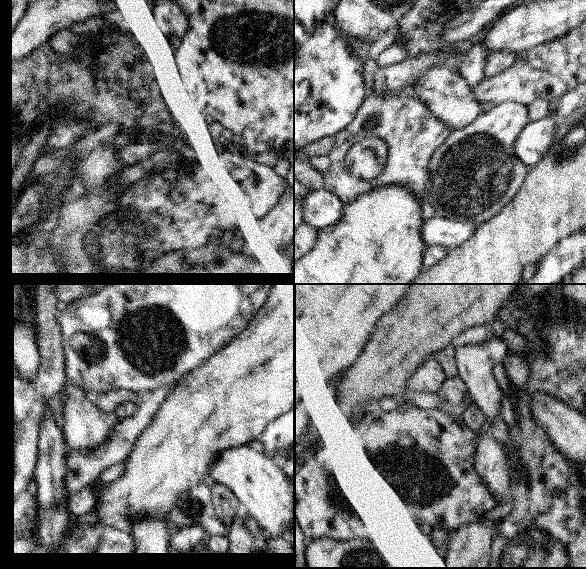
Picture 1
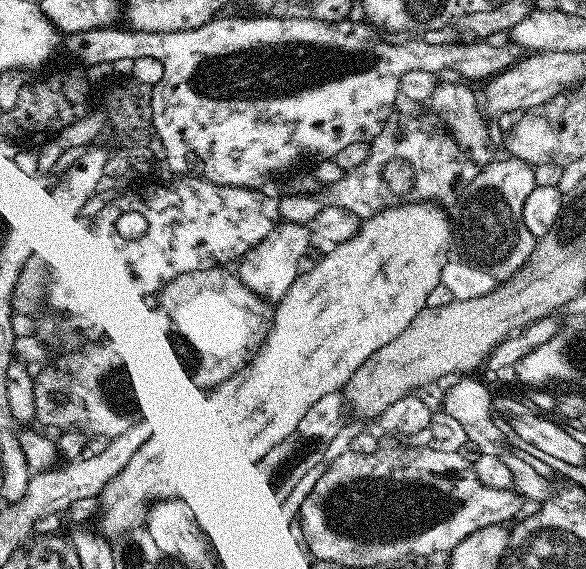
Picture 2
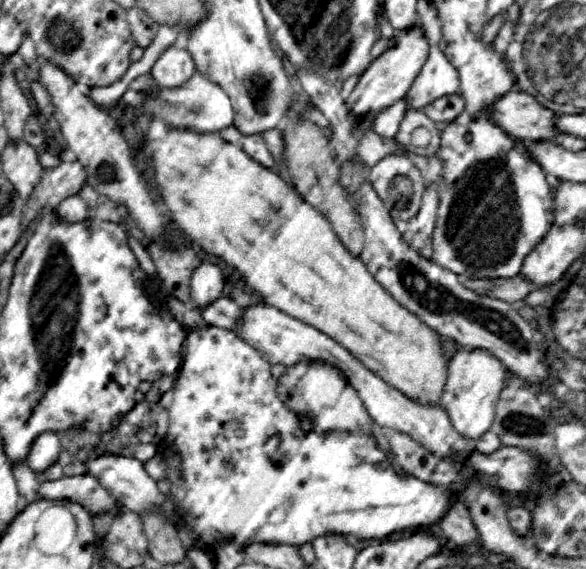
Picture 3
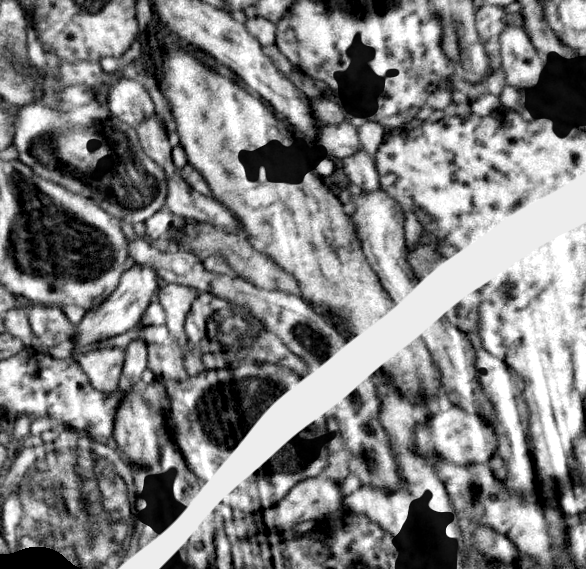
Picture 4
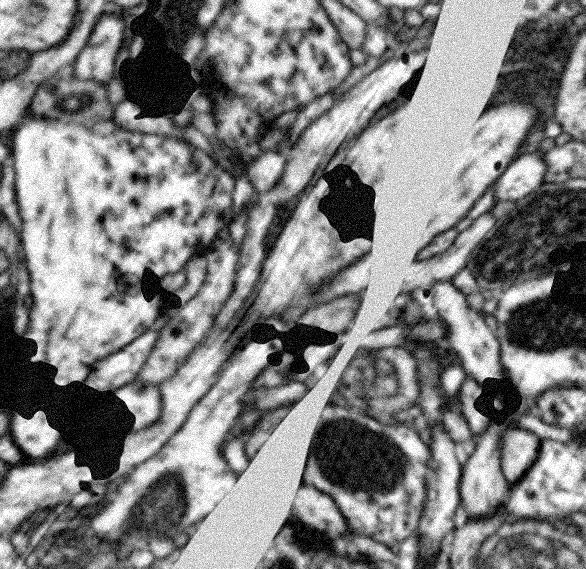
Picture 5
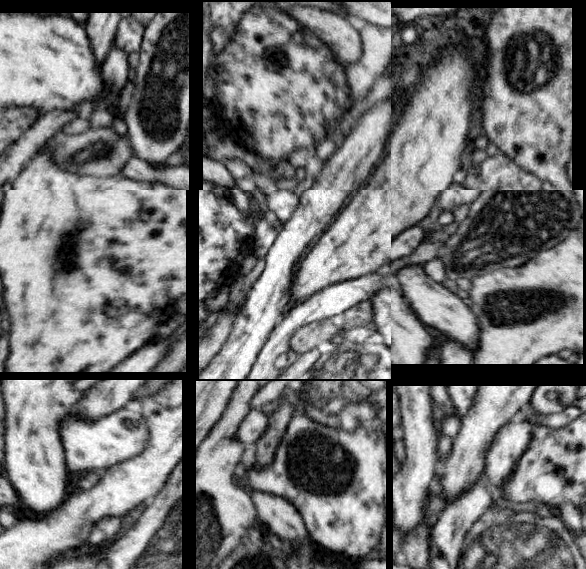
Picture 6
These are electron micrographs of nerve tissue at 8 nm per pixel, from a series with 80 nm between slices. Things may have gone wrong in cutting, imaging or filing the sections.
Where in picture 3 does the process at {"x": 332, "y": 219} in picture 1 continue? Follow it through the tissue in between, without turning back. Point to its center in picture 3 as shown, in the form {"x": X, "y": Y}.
{"x": 207, "y": 287}

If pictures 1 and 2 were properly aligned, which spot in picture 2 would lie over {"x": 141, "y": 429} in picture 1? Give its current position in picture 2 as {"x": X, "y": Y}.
{"x": 106, "y": 473}

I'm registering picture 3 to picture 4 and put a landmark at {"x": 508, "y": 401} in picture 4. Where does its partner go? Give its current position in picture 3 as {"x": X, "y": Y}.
{"x": 425, "y": 459}

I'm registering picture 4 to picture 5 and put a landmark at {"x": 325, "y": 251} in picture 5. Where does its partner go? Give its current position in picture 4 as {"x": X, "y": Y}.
{"x": 275, "y": 201}

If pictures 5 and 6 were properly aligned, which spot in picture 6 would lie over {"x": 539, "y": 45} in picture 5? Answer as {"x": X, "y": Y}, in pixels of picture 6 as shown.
{"x": 452, "y": 39}

